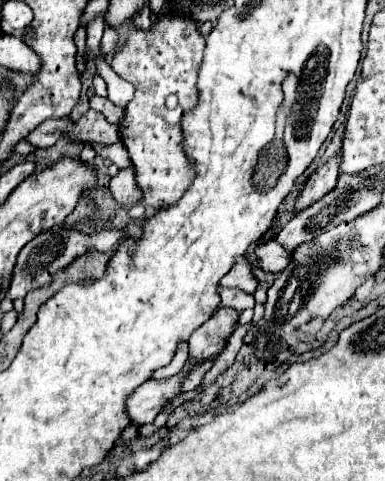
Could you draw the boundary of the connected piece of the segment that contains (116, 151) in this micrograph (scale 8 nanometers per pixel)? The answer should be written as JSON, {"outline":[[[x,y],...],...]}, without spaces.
{"outline":[[[76,140],[74,144],[90,144],[90,146],[96,150],[98,156],[102,156],[102,158],[110,158],[118,168],[126,168],[126,166],[130,166],[128,152],[126,152],[126,148],[124,148],[122,142],[104,146],[104,144],[98,144],[98,142],[80,142],[80,140]]]}

